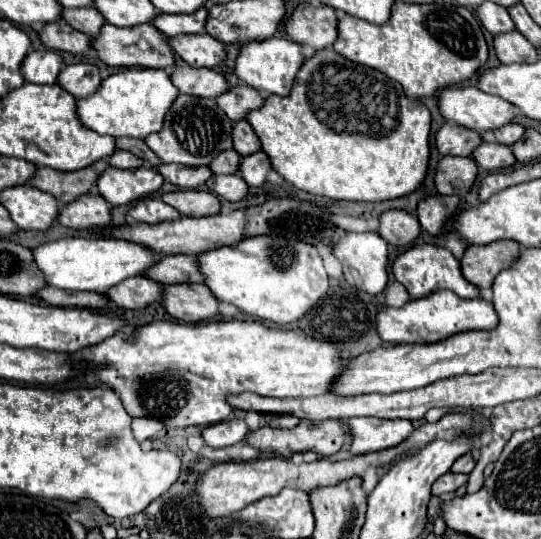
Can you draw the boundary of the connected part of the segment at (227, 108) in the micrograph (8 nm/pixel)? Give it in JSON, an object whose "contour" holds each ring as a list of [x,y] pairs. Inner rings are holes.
{"contour":[[[240,84],[236,88],[230,88],[226,94],[216,98],[218,106],[228,114],[230,120],[246,120],[248,112],[262,108],[264,98],[256,92],[256,88],[248,88],[246,84]]]}

